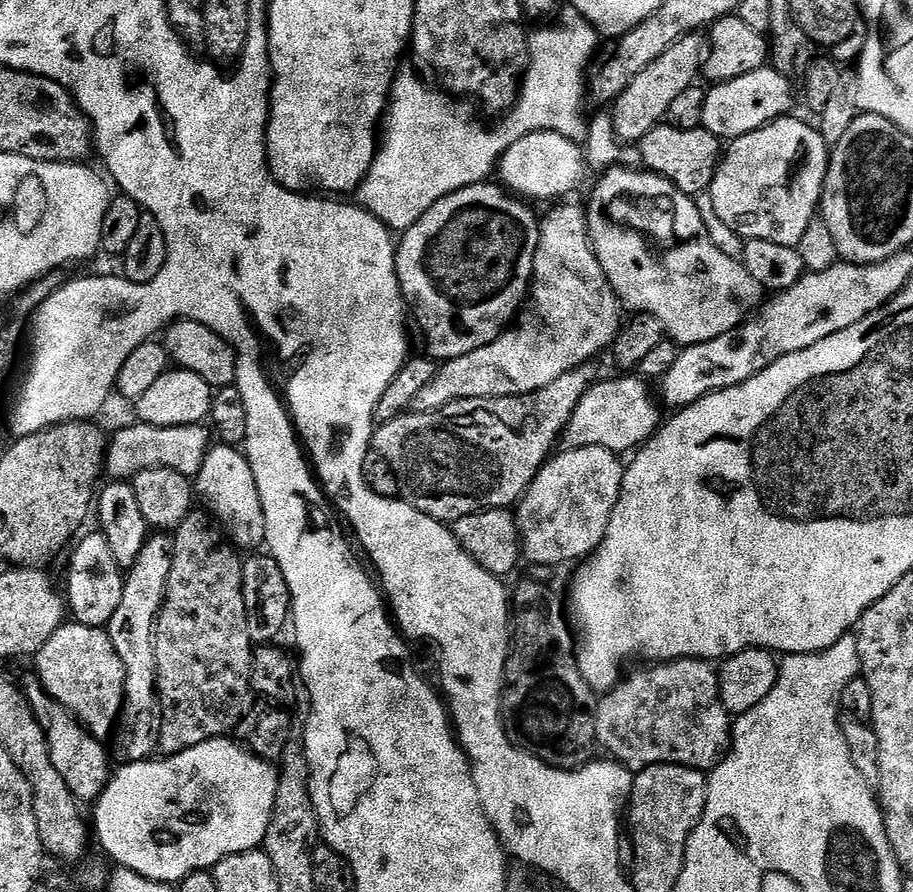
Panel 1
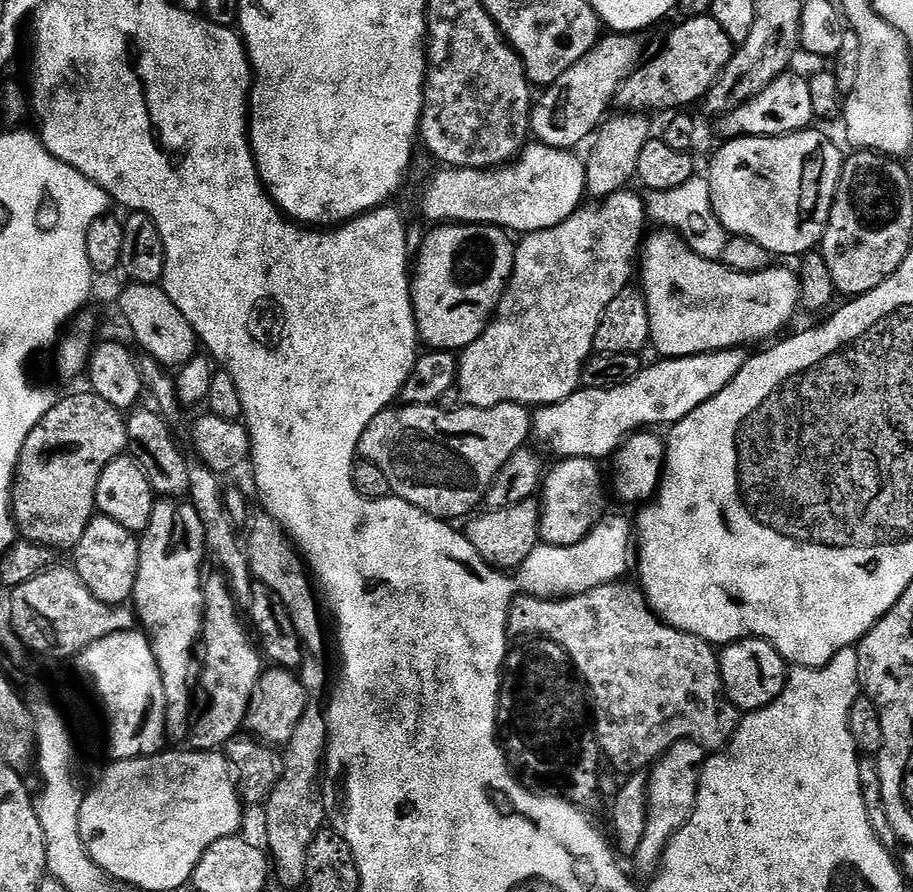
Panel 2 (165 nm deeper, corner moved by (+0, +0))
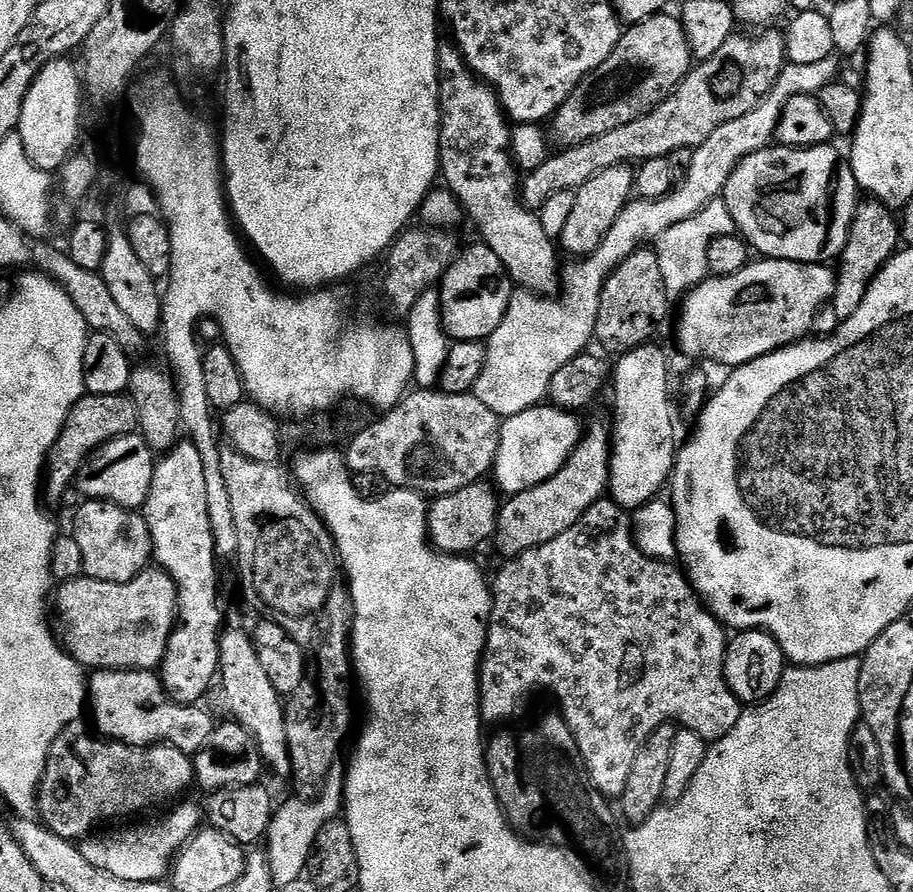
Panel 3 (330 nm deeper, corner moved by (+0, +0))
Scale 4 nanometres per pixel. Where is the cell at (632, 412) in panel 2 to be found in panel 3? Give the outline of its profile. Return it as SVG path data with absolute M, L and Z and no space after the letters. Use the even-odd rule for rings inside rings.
M537 406L522 410L522 414L507 417L500 425L500 441L496 451L494 465L494 483L505 497L511 498L530 490L534 486L544 484L572 457L573 450L580 445L582 439L581 417L574 412L564 412L555 406Z

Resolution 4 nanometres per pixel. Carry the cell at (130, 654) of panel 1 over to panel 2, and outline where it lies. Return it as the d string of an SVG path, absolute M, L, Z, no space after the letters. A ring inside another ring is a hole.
M164 498L161 499L154 506L152 511L152 517L150 518L150 526L146 526L146 530L139 537L140 541L140 557L138 558L138 578L136 579L136 585L132 591L131 603L134 605L135 611L144 619L144 625L142 625L145 635L149 638L149 643L152 647L152 654L156 658L156 665L158 671L160 672L160 692L164 696L164 718L166 720L166 736L167 738L178 744L182 741L184 743L189 739L191 735L191 720L192 713L190 714L190 696L188 692L188 676L190 674L190 664L192 662L192 654L190 650L193 648L195 642L197 645L198 639L201 637L203 631L203 621L204 621L204 589L202 587L202 575L200 576L200 571L204 568L204 556L206 560L206 545L204 542L204 527L202 526L202 518L198 518L198 510L194 510L194 506L191 502L185 502L180 498Z

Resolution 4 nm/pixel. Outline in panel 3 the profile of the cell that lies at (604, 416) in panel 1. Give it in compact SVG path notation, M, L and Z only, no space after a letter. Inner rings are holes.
M476 480L454 494L437 496L426 512L426 536L441 554L472 554L475 548L496 535L496 518L502 507L502 496L495 483Z

